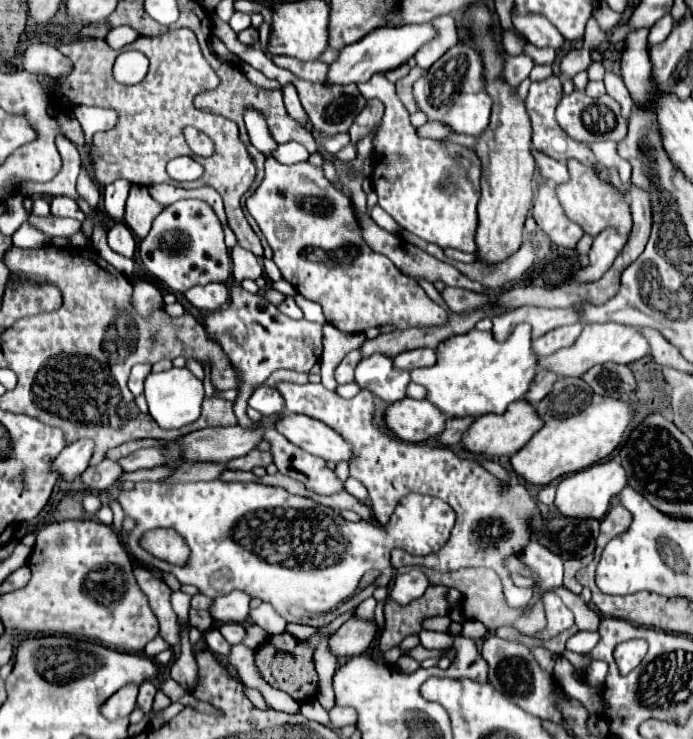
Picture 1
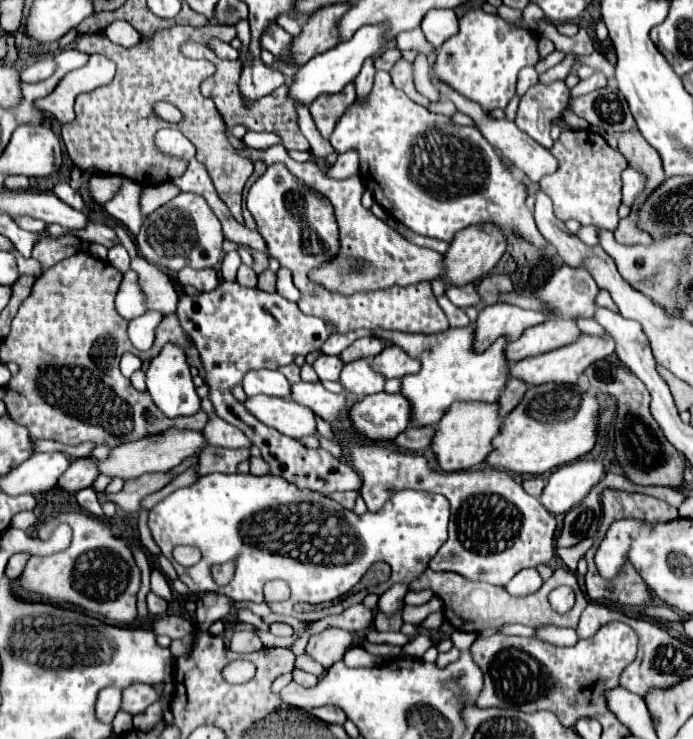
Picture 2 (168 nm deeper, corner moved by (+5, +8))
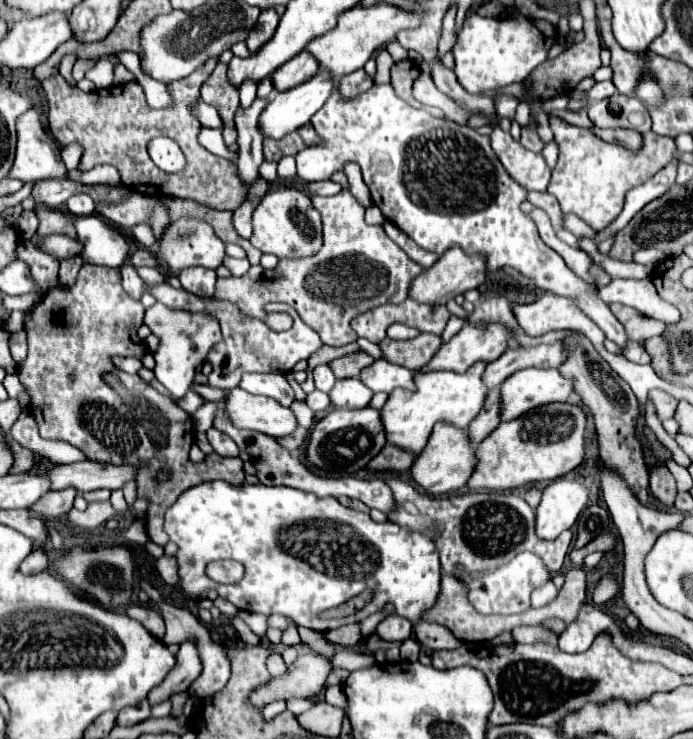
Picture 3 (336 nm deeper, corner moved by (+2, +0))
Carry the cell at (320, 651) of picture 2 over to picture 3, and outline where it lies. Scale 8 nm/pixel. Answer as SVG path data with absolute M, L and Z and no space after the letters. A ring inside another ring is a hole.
M306 652L286 668L284 676L272 678L268 684L252 690L248 704L262 710L276 700L288 702L292 698L314 698L324 688L330 670L332 668L326 658Z

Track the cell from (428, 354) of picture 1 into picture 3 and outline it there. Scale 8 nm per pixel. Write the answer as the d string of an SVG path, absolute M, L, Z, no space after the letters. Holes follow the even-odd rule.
M384 358L374 360L370 366L366 366L360 372L360 380L372 390L372 392L390 392L394 388L406 388L414 390L414 374L406 370L404 366L386 362Z

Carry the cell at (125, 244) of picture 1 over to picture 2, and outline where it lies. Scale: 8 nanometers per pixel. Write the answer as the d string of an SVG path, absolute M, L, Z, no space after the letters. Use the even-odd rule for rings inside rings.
M117 244L117 246L111 246L109 248L109 262L117 268L117 270L121 270L121 272L125 272L125 270L129 270L129 254L127 254L127 250L125 250L125 246L123 244Z

